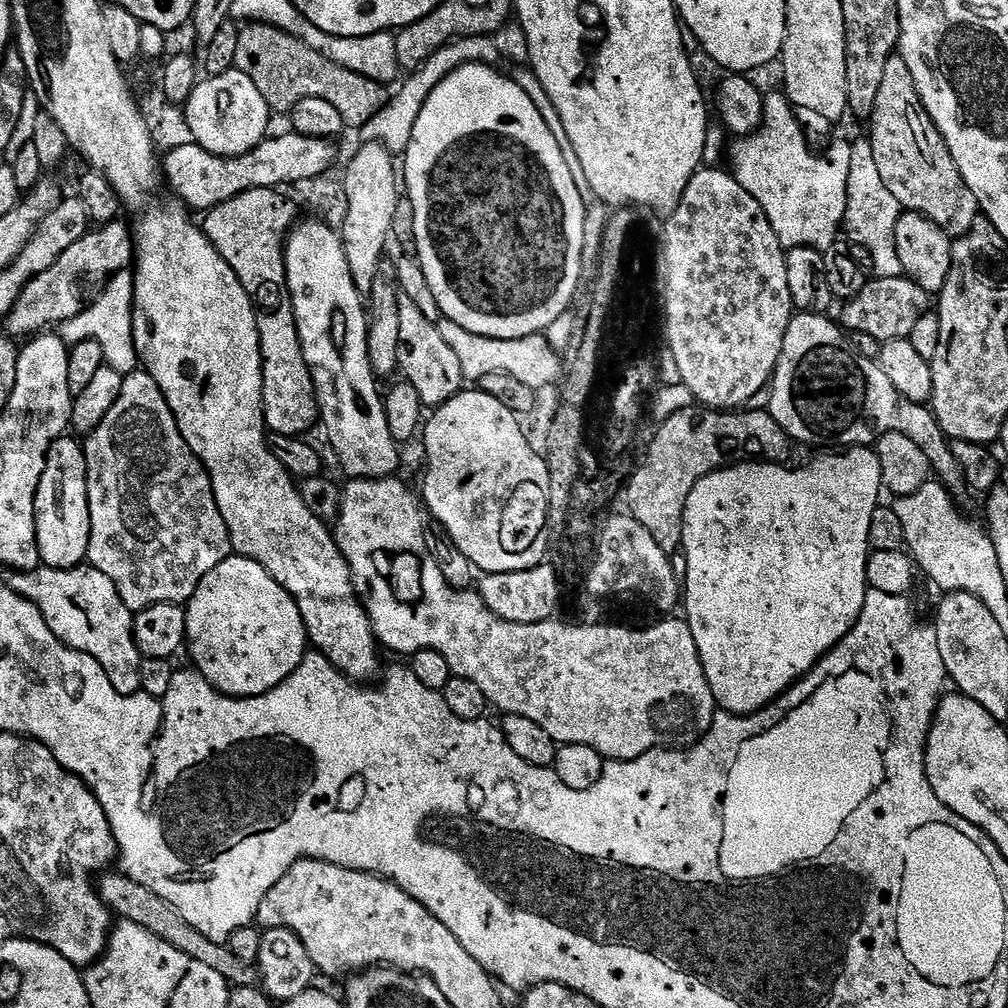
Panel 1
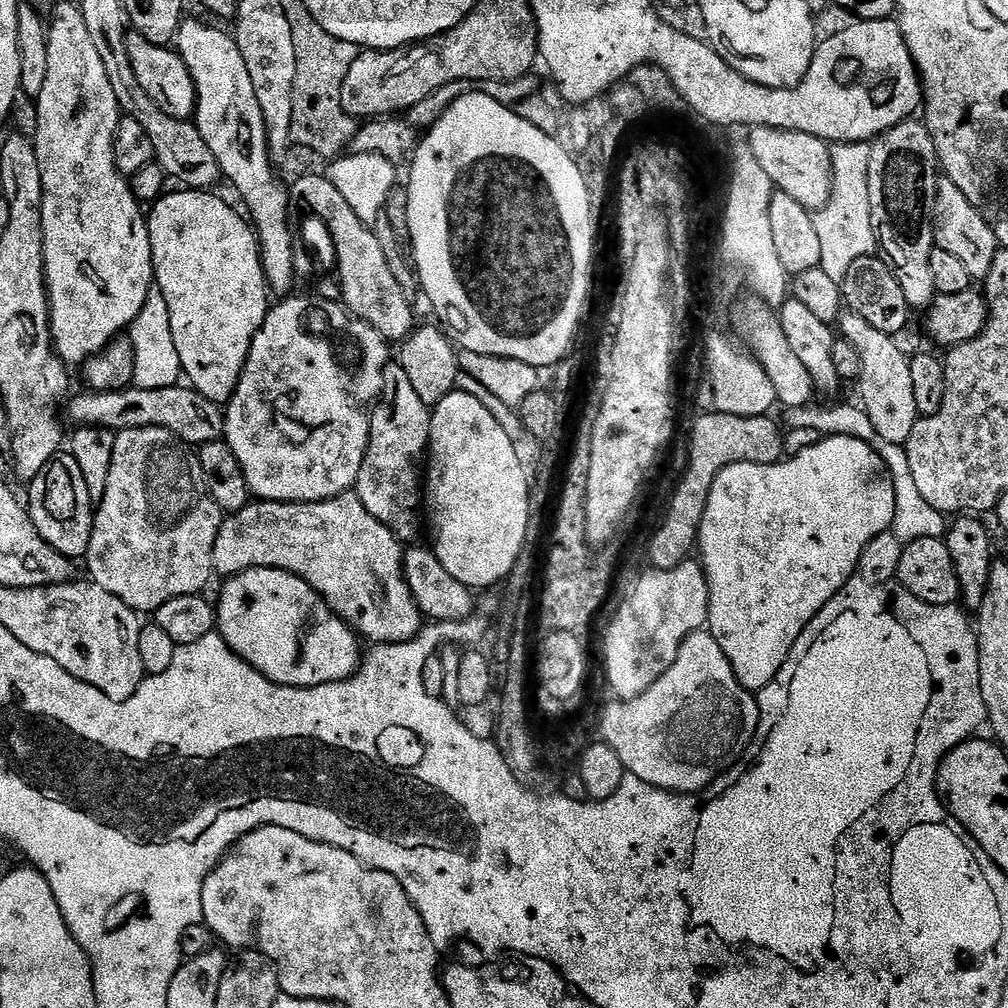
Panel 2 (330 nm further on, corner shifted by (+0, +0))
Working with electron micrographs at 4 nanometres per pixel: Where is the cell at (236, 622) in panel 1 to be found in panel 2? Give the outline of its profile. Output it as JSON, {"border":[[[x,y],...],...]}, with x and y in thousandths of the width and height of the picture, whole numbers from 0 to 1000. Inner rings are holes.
{"border":[[[249,563],[243,567],[237,567],[235,571],[225,572],[225,574],[221,576],[221,579],[222,584],[218,587],[218,596],[215,594],[212,599],[214,605],[214,623],[221,635],[225,637],[245,659],[252,661],[252,665],[259,667],[264,674],[271,675],[273,679],[283,679],[289,683],[314,683],[327,677],[346,675],[348,671],[353,670],[353,665],[357,662],[357,656],[359,654],[358,636],[355,634],[354,628],[350,627],[349,622],[347,622],[339,612],[333,610],[333,608],[326,603],[324,597],[300,573],[296,573],[292,569],[288,569],[279,563]]]}

